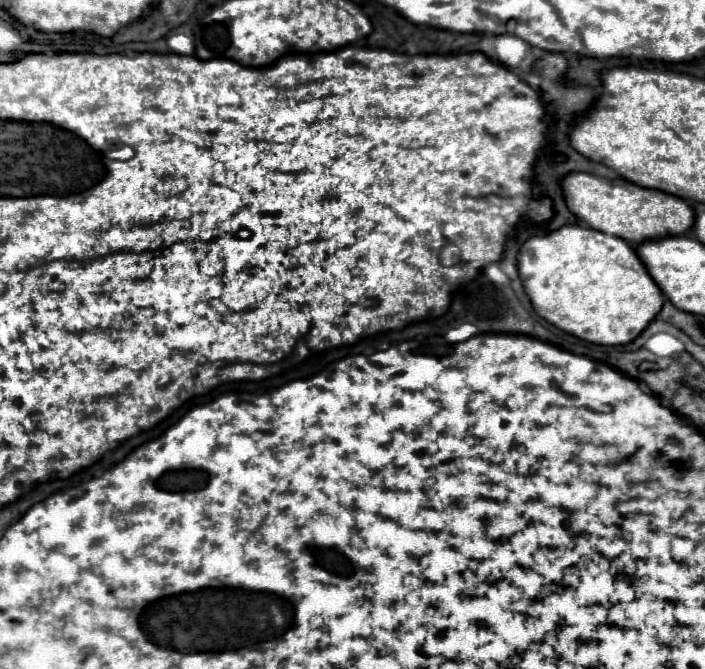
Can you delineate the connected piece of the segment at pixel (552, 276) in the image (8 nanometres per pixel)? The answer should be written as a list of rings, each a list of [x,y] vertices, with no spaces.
[[[565,224],[555,232],[527,238],[517,252],[517,270],[525,294],[533,304],[533,310],[541,318],[551,322],[559,330],[593,344],[629,344],[637,338],[637,334],[645,330],[645,326],[655,318],[655,314],[663,306],[661,290],[647,274],[643,262],[637,258],[631,244],[617,236],[609,236],[593,228],[583,228],[581,224]]]

